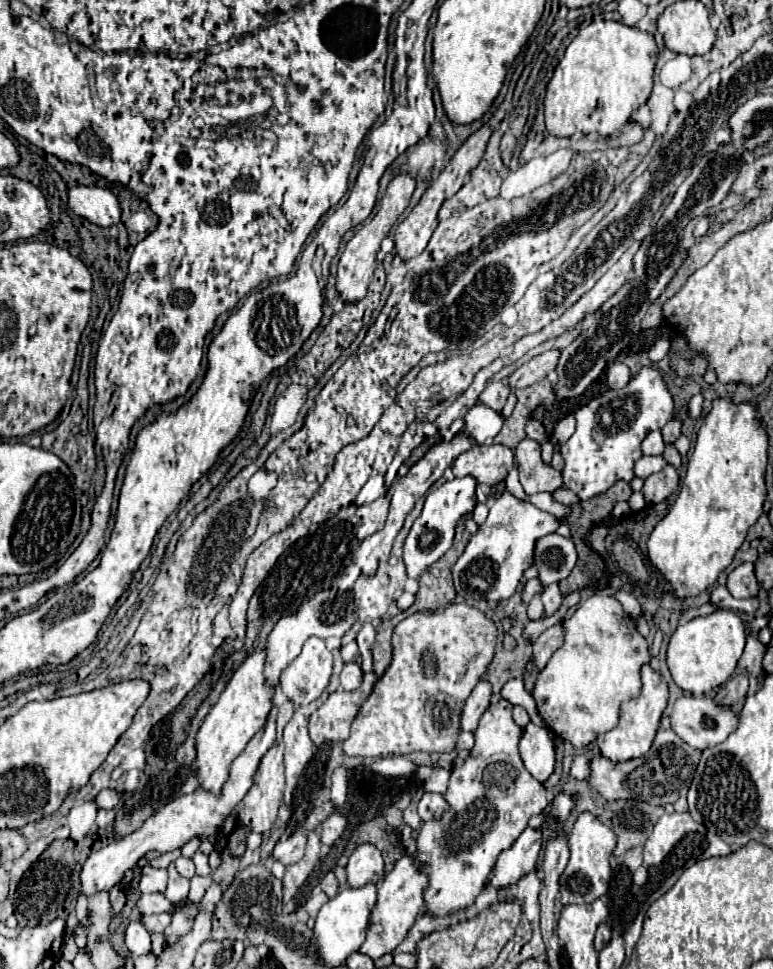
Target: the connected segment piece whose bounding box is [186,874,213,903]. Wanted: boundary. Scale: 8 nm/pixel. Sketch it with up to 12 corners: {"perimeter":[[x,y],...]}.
{"perimeter":[[195,875],[190,880],[186,898],[200,902],[212,882],[207,877]]}

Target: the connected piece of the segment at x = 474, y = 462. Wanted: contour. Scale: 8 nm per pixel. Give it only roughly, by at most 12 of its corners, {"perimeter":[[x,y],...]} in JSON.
{"perimeter":[[502,444],[474,446],[454,460],[456,478],[494,486],[514,454]]}

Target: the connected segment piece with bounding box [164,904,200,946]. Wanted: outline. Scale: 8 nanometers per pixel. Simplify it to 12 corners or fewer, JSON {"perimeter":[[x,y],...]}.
{"perimeter":[[198,904],[174,910],[164,930],[168,946],[192,930]]}

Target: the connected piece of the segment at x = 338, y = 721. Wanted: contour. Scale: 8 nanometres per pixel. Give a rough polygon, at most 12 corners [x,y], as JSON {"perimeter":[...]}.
{"perimeter":[[372,672],[354,692],[336,690],[310,716],[316,746],[342,742],[376,684]]}

